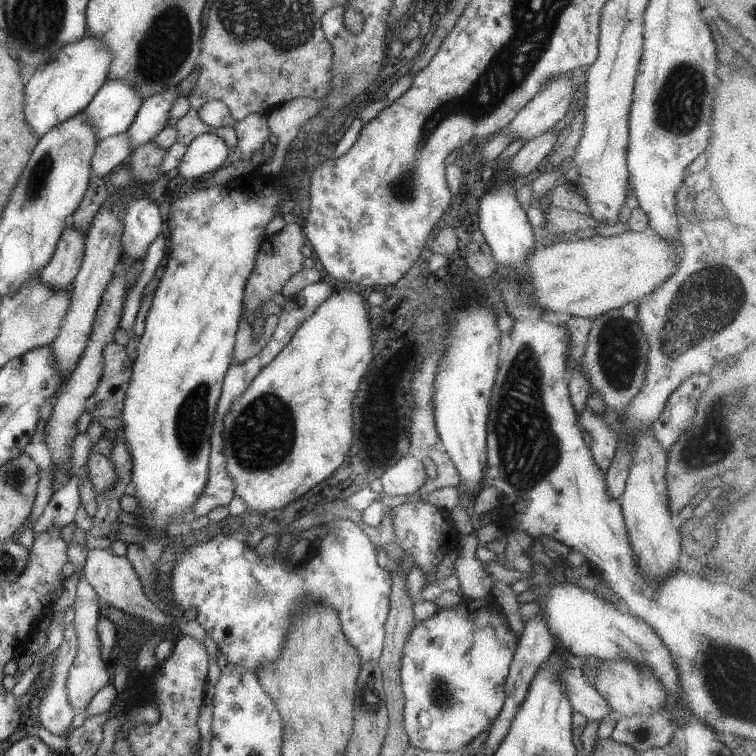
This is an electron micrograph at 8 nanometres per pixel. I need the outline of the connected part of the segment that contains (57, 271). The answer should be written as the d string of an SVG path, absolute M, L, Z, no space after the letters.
M66 226L62 236L58 238L54 256L50 262L42 268L40 280L48 288L54 288L56 292L71 288L71 284L82 266L87 232L80 232L74 226Z

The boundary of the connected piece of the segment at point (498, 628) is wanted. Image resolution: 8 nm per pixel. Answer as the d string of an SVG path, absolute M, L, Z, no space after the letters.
M488 594L484 596L484 598L486 598L486 608L480 608L482 602L474 602L474 604L478 604L478 606L468 606L468 603L474 600L474 598L464 598L464 600L454 608L436 609L433 616L416 623L416 626L412 628L412 632L408 634L406 642L404 642L400 665L400 678L405 698L404 728L406 728L408 734L409 744L419 748L421 751L456 752L462 750L462 748L467 747L479 734L489 730L493 720L500 714L504 706L504 699L506 698L506 692L504 692L506 677L510 670L510 664L512 664L512 660L514 660L514 654L516 654L516 650L518 650L520 634L516 633L510 627L508 618L503 614L502 604L498 604L498 600L492 602L492 599L494 599L492 594Z

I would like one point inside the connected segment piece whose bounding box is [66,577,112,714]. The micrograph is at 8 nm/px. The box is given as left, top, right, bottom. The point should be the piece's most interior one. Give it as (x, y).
(88, 674)

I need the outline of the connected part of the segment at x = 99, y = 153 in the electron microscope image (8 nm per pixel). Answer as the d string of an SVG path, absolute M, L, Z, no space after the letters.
M126 132L118 136L110 136L99 141L92 162L90 162L90 172L98 178L104 178L106 174L112 172L116 166L125 163L128 156L131 156L130 144Z

